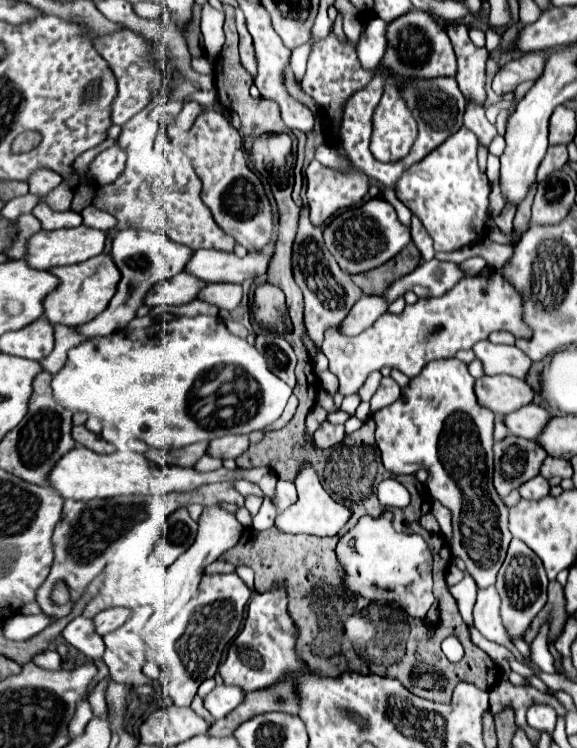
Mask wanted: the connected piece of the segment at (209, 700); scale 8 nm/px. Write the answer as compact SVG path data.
M216 686L206 698L204 698L204 708L218 720L218 718L224 718L230 710L234 710L240 700L244 700L244 692L240 692L238 688L232 688L232 686Z

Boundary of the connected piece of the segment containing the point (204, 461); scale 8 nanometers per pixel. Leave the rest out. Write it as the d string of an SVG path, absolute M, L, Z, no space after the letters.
M202 456L192 468L198 472L204 472L204 470L216 470L220 466L222 466L222 460L210 460L210 456Z

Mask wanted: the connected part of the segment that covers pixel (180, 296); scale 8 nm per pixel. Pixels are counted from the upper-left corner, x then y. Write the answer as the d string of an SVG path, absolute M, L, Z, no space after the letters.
M184 272L152 286L148 294L144 296L146 306L182 306L196 298L196 292L204 286L202 280L196 280L194 276L188 276Z

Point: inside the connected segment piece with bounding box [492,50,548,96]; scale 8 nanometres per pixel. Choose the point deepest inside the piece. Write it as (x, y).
(528, 67)

